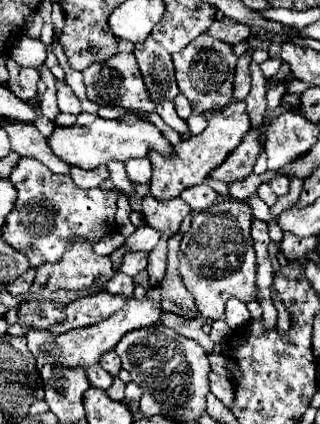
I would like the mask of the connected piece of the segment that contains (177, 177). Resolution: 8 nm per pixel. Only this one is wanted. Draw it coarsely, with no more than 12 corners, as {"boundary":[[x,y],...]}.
{"boundary":[[239,101],[207,116],[201,134],[149,152],[151,194],[177,198],[201,184],[251,128]]}

